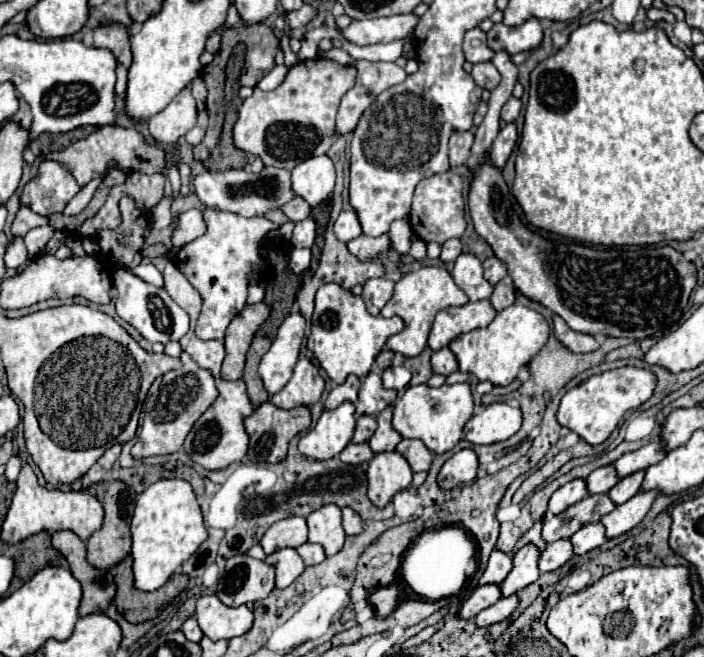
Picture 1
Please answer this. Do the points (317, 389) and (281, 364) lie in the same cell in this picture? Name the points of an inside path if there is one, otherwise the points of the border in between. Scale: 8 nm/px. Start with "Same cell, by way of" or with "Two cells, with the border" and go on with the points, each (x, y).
Two cells, with the border (271, 397), (281, 391), (291, 380), (295, 365), (300, 359)

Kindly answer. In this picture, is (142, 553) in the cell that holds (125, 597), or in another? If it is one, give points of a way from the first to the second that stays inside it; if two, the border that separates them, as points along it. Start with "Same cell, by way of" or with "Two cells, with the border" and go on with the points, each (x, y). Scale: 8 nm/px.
Two cells, with the border (130, 554), (133, 558), (134, 584), (141, 591), (156, 591), (160, 589), (171, 578), (171, 575), (176, 573), (176, 570), (181, 569)

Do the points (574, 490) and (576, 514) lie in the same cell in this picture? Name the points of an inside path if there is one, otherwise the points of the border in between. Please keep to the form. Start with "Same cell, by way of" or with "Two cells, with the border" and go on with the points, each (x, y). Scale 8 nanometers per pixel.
Two cells, with the border (545, 517), (551, 518), (553, 515), (563, 513), (571, 505), (575, 505), (581, 499), (585, 499), (588, 494)

